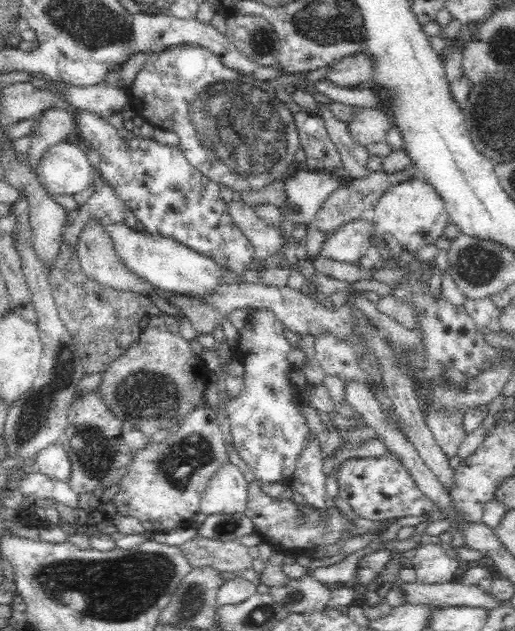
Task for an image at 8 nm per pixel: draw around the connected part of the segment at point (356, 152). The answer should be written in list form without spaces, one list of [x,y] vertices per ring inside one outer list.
[[[319,103],[320,117],[328,130],[331,140],[335,143],[336,149],[340,152],[342,166],[346,168],[353,179],[366,177],[375,173],[368,167],[368,150],[363,145],[356,143],[347,132],[347,123],[339,122],[328,109],[327,105]]]

